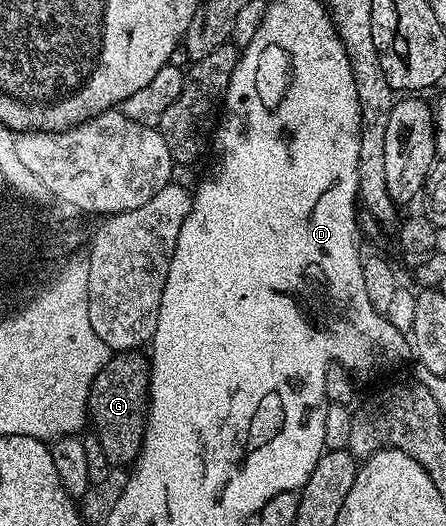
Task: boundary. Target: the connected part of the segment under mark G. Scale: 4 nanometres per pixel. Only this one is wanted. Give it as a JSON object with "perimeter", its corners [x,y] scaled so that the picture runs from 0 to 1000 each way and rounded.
{"perimeter":[[[316,667],[271,669],[260,675],[251,688],[242,688],[220,703],[211,721],[200,724],[202,747],[191,747],[191,781],[202,791],[202,806],[209,827],[217,829],[233,863],[247,873],[249,884],[298,884],[318,852],[318,835],[327,816],[327,783],[336,778],[336,694]]]}

